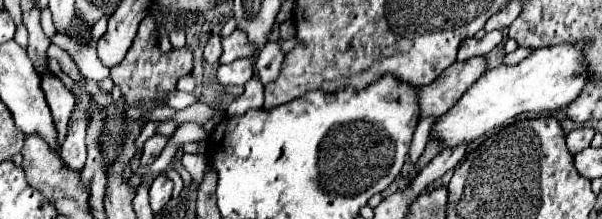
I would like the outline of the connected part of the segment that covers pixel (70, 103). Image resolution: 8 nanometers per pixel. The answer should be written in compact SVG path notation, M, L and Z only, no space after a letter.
M52 72L44 74L44 78L42 78L42 90L44 90L46 102L48 102L50 110L52 110L54 126L58 130L58 142L62 144L64 138L66 138L68 118L70 118L70 112L74 108L74 96L64 86L64 82L58 76L54 76Z

